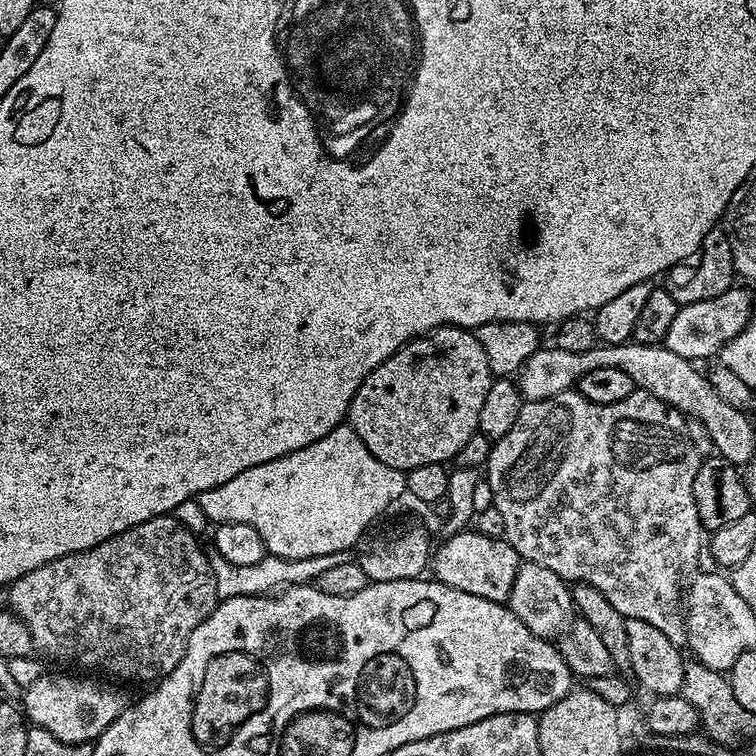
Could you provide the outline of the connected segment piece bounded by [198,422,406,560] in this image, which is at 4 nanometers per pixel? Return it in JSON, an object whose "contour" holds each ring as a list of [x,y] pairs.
{"contour":[[[345,422],[302,450],[294,450],[282,458],[262,462],[262,466],[250,466],[242,470],[242,474],[234,474],[230,482],[222,482],[222,486],[206,490],[198,499],[206,518],[213,525],[246,523],[254,526],[269,556],[281,556],[284,560],[318,558],[322,554],[348,552],[356,543],[359,545],[365,539],[364,531],[400,495],[405,495],[404,477],[405,473],[394,466],[378,462],[378,458],[366,450],[362,438],[358,438],[358,434],[354,434],[352,427]]]}

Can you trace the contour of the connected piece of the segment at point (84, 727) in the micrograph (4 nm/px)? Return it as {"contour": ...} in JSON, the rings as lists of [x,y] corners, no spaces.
{"contour":[[[51,672],[40,676],[34,686],[22,692],[22,711],[35,727],[50,730],[50,734],[62,738],[64,742],[92,744],[103,734],[106,726],[110,726],[110,722],[114,722],[114,718],[124,712],[126,699],[118,689],[111,688],[116,687],[111,683],[84,674],[63,676],[60,672]]]}

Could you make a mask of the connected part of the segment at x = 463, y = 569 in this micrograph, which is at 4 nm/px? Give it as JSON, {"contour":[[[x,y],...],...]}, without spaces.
{"contour":[[[461,530],[445,535],[441,544],[435,545],[430,556],[430,572],[441,584],[454,590],[466,590],[466,594],[478,594],[478,598],[486,598],[499,604],[507,601],[510,586],[514,586],[514,574],[518,574],[521,566],[520,555],[503,538],[486,538],[486,534],[478,534],[475,530]]]}

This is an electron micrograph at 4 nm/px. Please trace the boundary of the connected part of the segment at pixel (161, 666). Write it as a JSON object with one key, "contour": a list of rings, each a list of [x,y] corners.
{"contour":[[[174,515],[155,516],[138,526],[122,530],[122,534],[114,534],[110,538],[106,538],[106,542],[98,542],[98,546],[94,546],[90,550],[66,554],[62,558],[54,558],[54,562],[46,562],[46,566],[38,566],[38,570],[30,570],[30,574],[18,578],[7,589],[8,603],[11,611],[16,612],[18,618],[22,618],[22,622],[26,622],[26,626],[30,626],[30,634],[34,637],[36,652],[41,657],[49,656],[50,659],[57,660],[60,664],[77,664],[80,667],[77,669],[83,670],[85,673],[99,674],[101,677],[111,678],[113,681],[152,680],[151,682],[159,682],[165,676],[169,676],[174,670],[174,666],[178,666],[178,662],[182,662],[182,654],[186,654],[190,634],[194,634],[196,627],[215,610],[218,603],[212,562],[209,553],[206,554],[200,549],[199,542],[198,536],[182,522],[176,520]]]}

